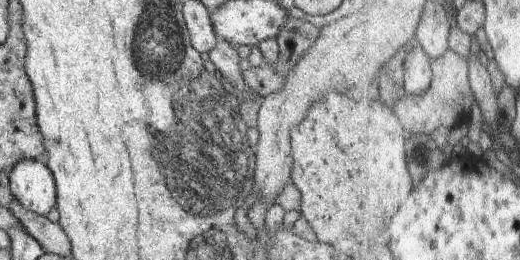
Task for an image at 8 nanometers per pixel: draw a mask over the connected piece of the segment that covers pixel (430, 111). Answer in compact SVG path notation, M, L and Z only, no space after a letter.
M448 50L434 62L435 80L427 94L415 96L407 94L397 105L401 121L413 134L432 134L440 127L455 128L467 122L472 117L474 105L474 89L470 83L470 63L460 53Z

